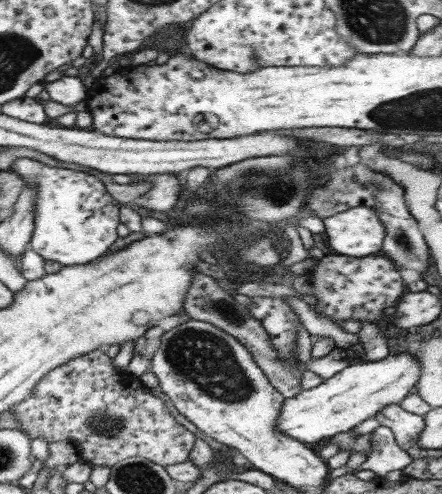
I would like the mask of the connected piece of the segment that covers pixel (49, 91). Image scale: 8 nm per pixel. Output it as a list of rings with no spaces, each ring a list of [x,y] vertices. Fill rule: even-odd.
[[[72,72],[55,82],[44,84],[43,98],[58,101],[66,106],[76,106],[78,102],[85,101],[89,92],[89,78],[85,80],[75,77]]]

